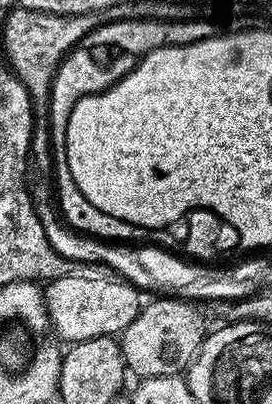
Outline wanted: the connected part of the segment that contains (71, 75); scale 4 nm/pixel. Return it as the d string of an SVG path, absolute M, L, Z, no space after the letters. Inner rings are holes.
M78 46L65 56L64 62L59 66L59 70L53 79L51 94L49 95L49 134L55 138L54 163L55 163L55 191L57 193L57 203L65 200L65 207L61 209L61 214L65 218L66 224L75 229L76 232L83 232L86 236L95 236L99 240L106 242L137 242L143 236L143 229L135 226L131 222L123 222L123 218L111 218L111 214L103 214L75 186L75 178L71 178L71 166L67 166L67 122L71 110L83 98L94 96L97 92L105 92L112 84L125 76L132 70L134 61L128 60L125 56L118 56L106 62L104 59L95 57L88 52L85 47Z

